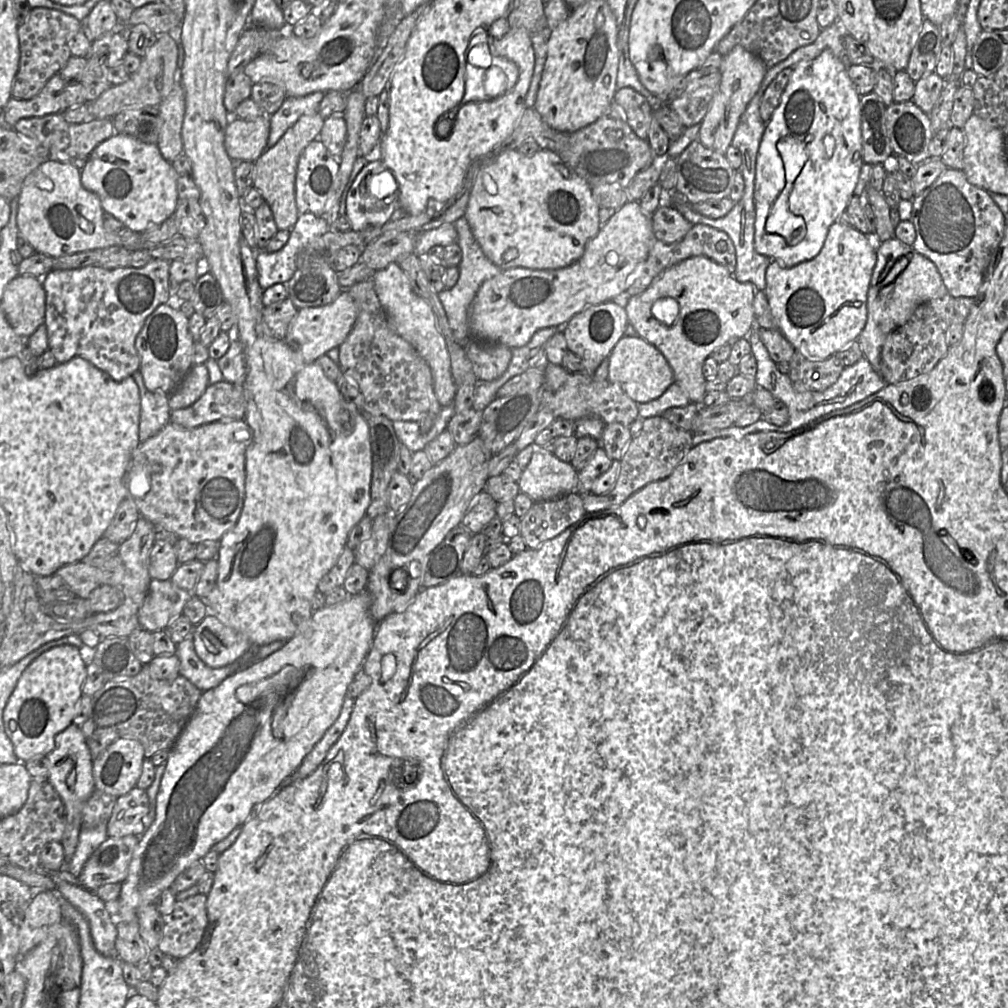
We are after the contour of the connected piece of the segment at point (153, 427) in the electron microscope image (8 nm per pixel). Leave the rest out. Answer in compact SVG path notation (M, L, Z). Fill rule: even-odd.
M140 370L132 374L140 394L140 444L156 435L170 422L171 409L169 407L169 394L164 392L151 392L144 384Z

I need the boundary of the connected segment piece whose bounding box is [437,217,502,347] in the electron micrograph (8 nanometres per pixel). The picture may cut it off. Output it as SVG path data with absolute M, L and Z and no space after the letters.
M465 217L457 219L453 223L456 232L457 232L457 241L456 243L461 249L462 258L458 265L459 268L459 278L457 283L450 289L444 289L439 292L438 299L440 300L447 319L450 325L450 328L453 332L454 339L465 346L465 342L468 340L469 336L469 314L471 305L476 296L477 291L479 290L481 284L496 276L502 269L494 265L483 253L479 244L475 240L468 221Z

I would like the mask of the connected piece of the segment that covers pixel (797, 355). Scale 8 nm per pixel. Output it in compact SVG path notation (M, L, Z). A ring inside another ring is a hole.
M796 349L789 365L788 376L793 388L798 392L826 390L838 380L845 368L836 356L813 360Z

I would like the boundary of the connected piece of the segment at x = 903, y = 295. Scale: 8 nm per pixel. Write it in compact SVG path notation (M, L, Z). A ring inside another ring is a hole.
M895 236L877 243L877 260L867 299L867 321L857 342L864 357L880 374L881 349L889 333L904 325L921 304L948 293L936 265Z

